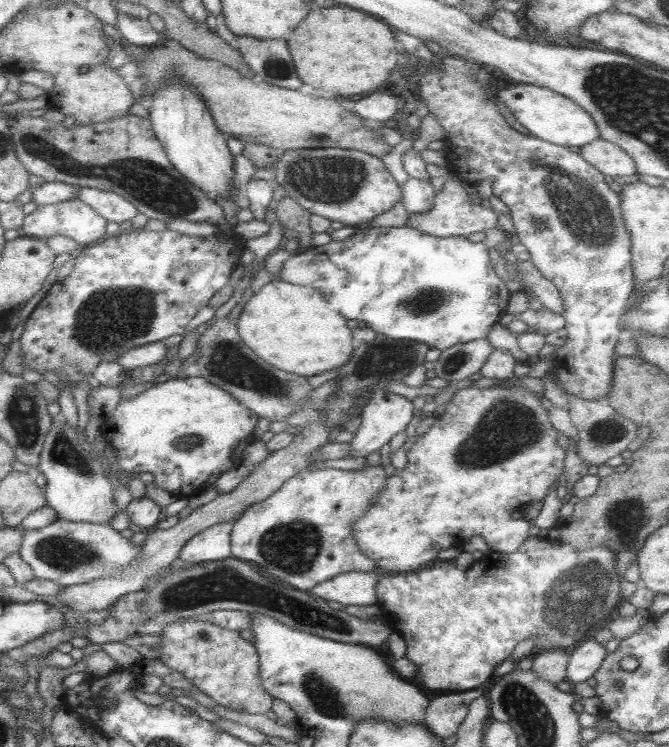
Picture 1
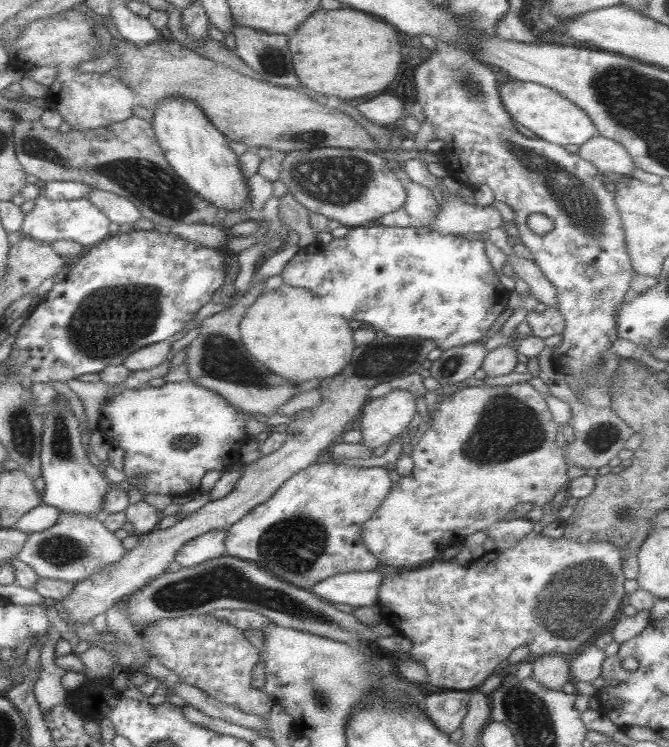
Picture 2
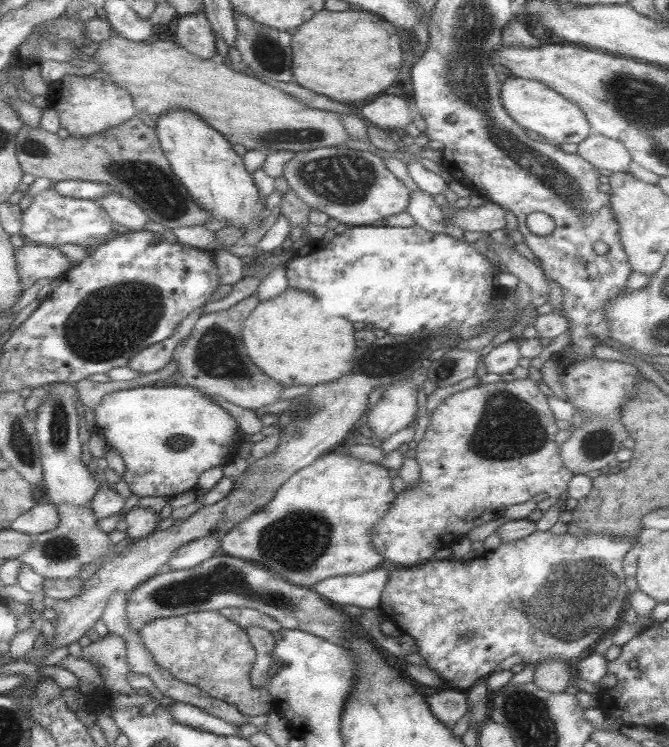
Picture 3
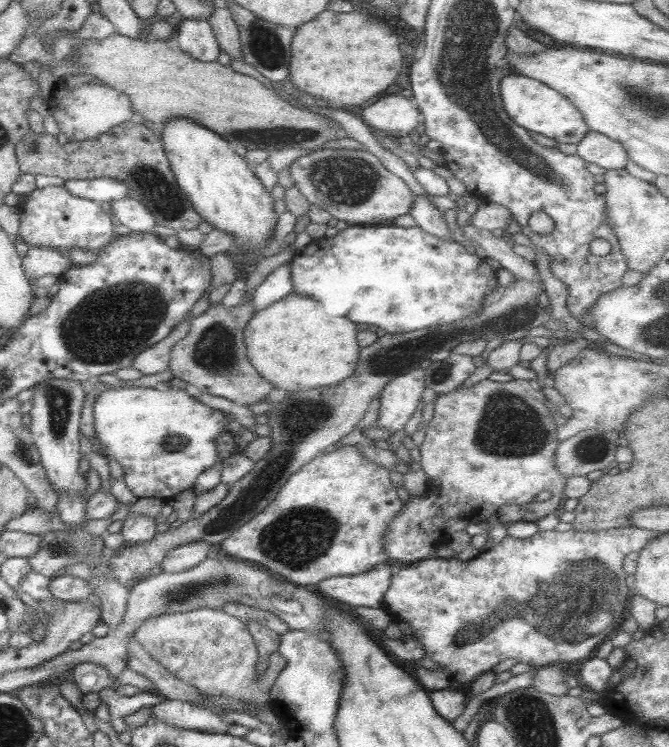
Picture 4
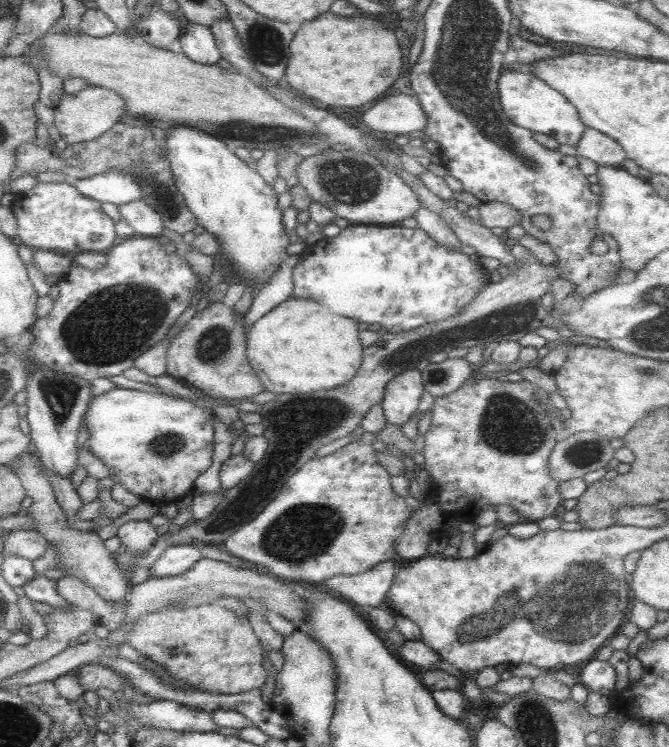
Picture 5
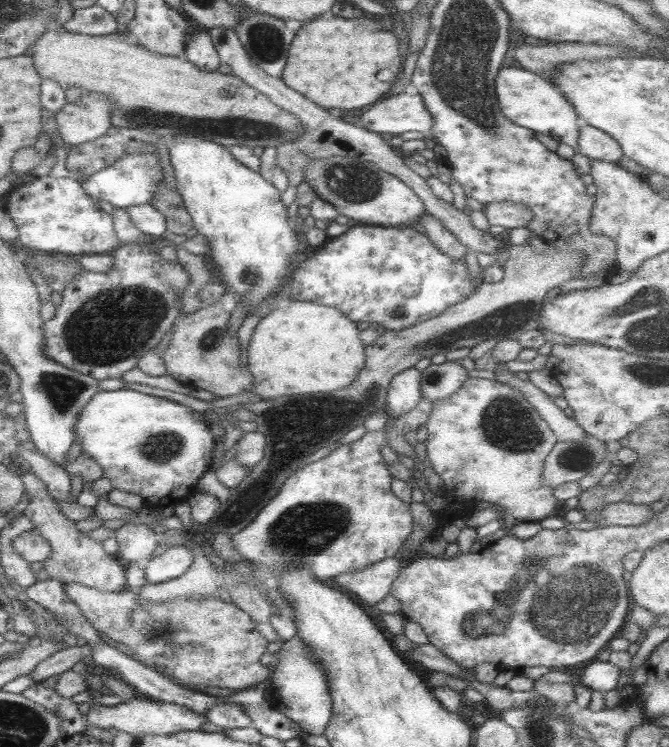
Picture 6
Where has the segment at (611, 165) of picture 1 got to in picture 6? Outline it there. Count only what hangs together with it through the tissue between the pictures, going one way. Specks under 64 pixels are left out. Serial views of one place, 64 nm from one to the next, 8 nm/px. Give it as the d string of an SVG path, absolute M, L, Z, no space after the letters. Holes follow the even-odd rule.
M581 126L577 134L577 154L582 154L590 160L617 163L622 154L620 146L608 134L593 126Z

